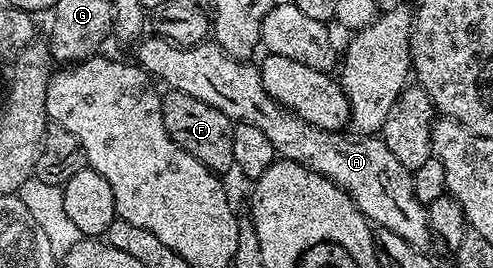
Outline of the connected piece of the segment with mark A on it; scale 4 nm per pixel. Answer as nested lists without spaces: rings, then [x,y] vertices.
[[[146,35],[137,42],[136,48],[138,48],[137,64],[141,65],[151,78],[158,80],[159,77],[166,84],[167,90],[192,95],[192,99],[200,99],[204,103],[216,107],[216,111],[228,115],[235,123],[240,121],[252,123],[252,127],[257,127],[272,142],[275,154],[281,160],[295,161],[311,169],[313,173],[324,175],[329,181],[335,181],[354,200],[356,207],[365,215],[366,220],[377,226],[379,230],[381,230],[380,228],[387,229],[385,231],[387,234],[405,237],[414,248],[423,251],[429,250],[432,234],[426,206],[416,197],[416,191],[413,189],[414,173],[406,169],[404,163],[400,163],[400,159],[396,159],[396,155],[392,155],[392,151],[388,151],[381,136],[349,135],[350,137],[345,137],[347,135],[345,132],[321,129],[300,119],[293,111],[285,109],[279,101],[272,99],[268,95],[268,91],[264,91],[262,74],[257,64],[247,63],[237,57],[229,57],[216,43],[179,47],[171,45],[163,37]]]

